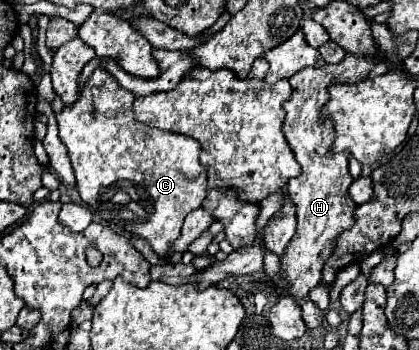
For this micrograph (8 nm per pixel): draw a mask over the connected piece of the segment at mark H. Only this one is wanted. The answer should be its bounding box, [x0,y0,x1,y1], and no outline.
[281,67,357,303]

